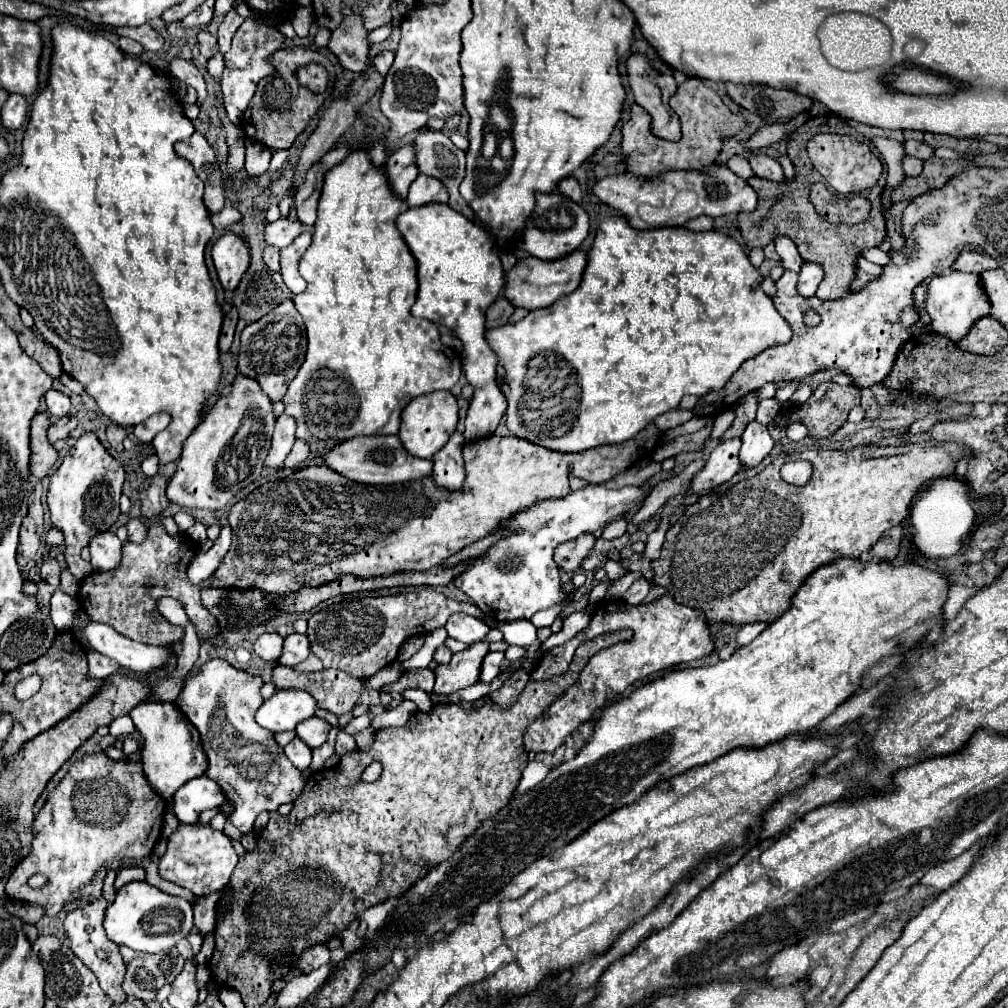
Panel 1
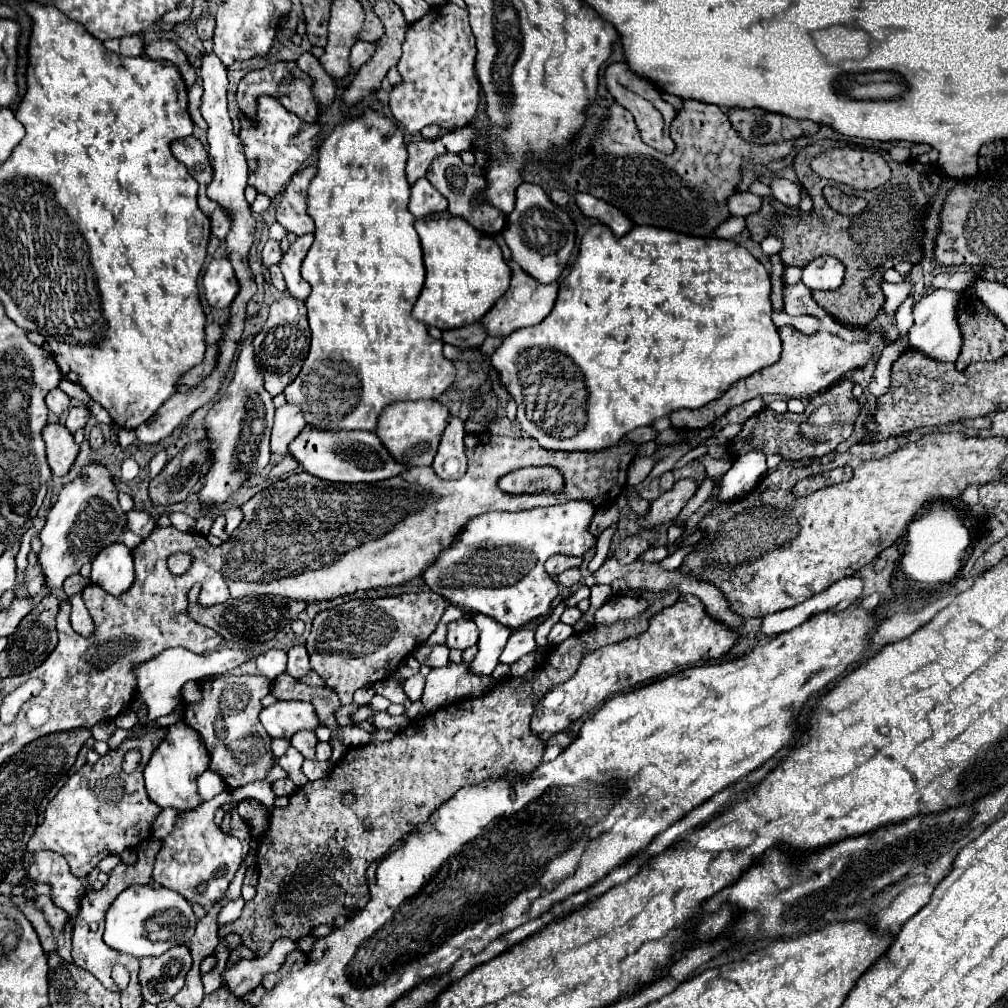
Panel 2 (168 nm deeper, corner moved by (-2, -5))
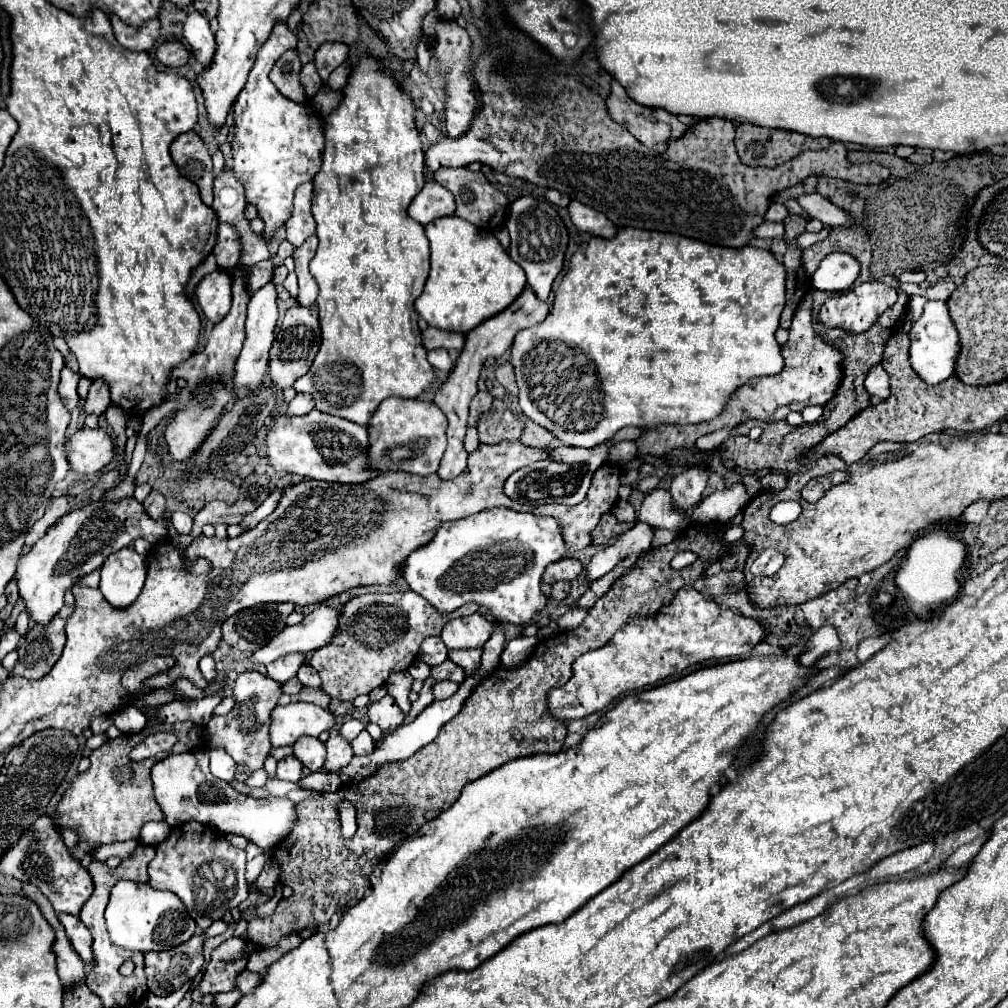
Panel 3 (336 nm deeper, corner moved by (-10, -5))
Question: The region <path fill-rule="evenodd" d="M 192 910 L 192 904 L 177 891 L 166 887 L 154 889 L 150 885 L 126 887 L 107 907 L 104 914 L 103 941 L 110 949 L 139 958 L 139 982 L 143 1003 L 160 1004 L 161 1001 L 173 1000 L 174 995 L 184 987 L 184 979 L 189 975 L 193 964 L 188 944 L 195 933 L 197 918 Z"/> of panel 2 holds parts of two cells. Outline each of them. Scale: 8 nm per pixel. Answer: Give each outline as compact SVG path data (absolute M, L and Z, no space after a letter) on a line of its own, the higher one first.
M130 885L112 900L104 914L105 928L103 941L107 947L120 953L133 955L135 958L157 957L169 951L171 947L188 945L195 933L197 918L192 911L192 904L177 891L160 887L154 889L150 885Z
M188 945L171 947L157 957L139 958L139 982L143 1003L160 1004L173 1000L184 987L184 979L192 967Z

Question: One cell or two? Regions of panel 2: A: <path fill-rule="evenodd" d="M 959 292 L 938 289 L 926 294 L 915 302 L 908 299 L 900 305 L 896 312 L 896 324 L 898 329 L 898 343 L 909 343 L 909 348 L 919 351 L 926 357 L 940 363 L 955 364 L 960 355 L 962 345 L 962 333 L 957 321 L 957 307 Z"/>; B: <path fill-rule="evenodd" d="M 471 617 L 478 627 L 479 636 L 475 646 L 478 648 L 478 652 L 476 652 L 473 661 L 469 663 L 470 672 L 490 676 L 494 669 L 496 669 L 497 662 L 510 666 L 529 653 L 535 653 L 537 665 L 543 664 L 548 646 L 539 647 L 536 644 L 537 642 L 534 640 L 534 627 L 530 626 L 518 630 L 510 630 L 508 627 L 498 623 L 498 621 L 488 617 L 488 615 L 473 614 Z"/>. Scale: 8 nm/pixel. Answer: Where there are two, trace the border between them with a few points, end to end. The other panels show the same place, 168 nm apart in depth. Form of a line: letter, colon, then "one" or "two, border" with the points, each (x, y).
A: two, border (915, 302), (912, 305), (912, 324), (907, 333), (909, 342)
B: two, border (511, 630), (498, 657), (499, 661)

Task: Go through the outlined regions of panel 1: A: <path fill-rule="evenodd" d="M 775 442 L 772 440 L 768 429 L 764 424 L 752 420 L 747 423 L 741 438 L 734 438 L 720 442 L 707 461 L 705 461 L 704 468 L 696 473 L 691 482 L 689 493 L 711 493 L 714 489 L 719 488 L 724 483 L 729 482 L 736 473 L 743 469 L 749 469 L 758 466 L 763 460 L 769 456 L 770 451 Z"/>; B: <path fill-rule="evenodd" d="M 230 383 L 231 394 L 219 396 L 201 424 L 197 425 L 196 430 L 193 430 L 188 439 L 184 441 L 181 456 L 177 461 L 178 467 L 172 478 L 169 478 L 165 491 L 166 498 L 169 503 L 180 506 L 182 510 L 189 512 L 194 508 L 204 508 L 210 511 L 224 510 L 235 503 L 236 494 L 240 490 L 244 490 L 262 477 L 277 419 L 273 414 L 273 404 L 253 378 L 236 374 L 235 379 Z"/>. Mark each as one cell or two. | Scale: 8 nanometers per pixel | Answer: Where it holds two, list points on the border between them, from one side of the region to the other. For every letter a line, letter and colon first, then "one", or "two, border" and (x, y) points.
A: two, border (740, 438), (738, 456), (743, 468)
B: one

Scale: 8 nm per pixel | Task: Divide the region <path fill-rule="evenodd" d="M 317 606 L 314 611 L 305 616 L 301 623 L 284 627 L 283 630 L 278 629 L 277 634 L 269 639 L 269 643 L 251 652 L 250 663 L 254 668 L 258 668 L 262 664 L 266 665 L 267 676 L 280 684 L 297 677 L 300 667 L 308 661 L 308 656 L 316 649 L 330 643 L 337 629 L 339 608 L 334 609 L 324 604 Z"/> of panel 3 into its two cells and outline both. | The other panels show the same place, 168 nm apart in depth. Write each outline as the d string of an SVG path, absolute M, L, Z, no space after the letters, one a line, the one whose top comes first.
M324 604L317 606L301 623L278 629L269 643L251 652L250 663L254 668L268 665L289 653L310 656L316 649L330 643L337 629L339 608Z
M289 653L284 657L279 657L274 662L266 665L267 676L275 679L280 684L286 683L288 679L297 677L297 673L304 662L308 661L308 655Z

